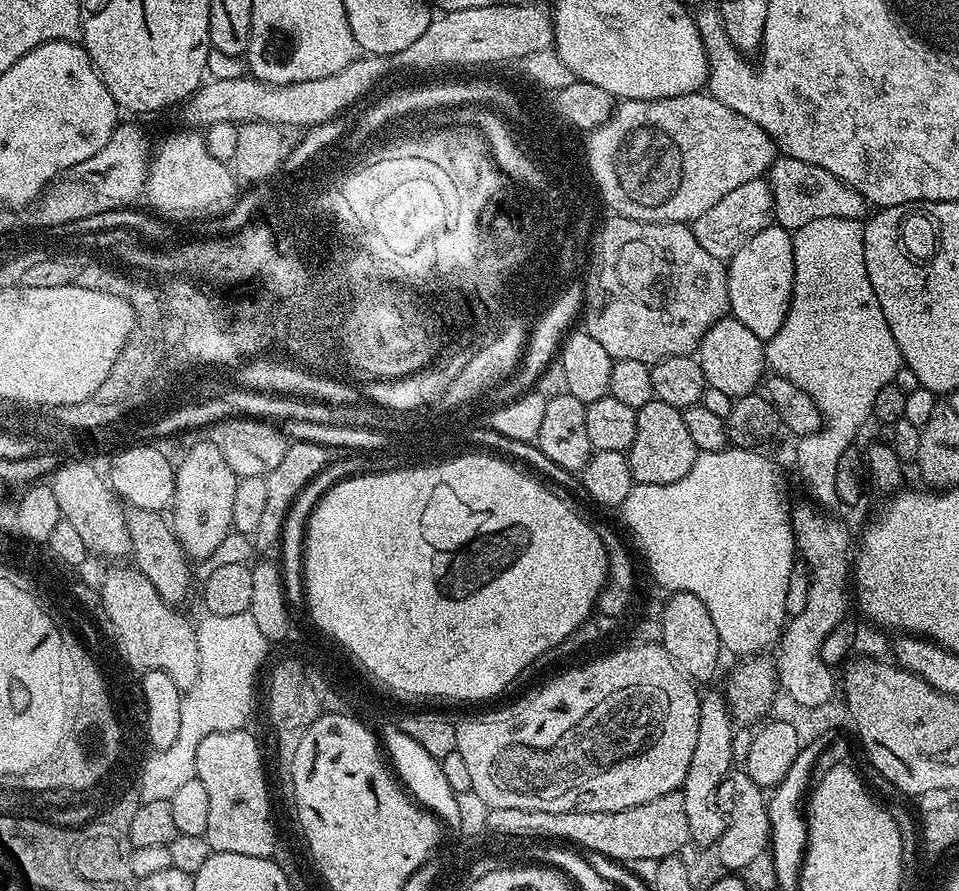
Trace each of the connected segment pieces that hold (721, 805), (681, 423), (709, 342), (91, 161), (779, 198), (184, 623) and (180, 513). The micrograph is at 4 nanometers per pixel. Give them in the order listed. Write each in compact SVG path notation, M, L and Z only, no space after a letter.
M729 771L718 786L716 807L726 817L726 823L720 829L720 840L714 846L714 855L719 867L724 870L741 870L749 865L760 852L769 849L772 827L768 817L768 800L765 789L757 786L747 772Z
M652 399L646 406L636 409L638 431L626 453L630 462L633 481L637 484L669 484L686 478L698 455L694 441L686 431L686 422L681 409L666 406L666 402Z
M725 318L710 326L698 349L705 385L734 398L753 395L766 376L764 345L765 341L760 340L758 334L746 330L746 326L737 320Z
M120 122L110 134L110 142L106 142L106 146L102 146L94 158L86 158L86 162L75 164L70 170L70 176L89 193L97 192L102 199L109 200L109 205L132 206L136 204L136 199L144 196L153 151L153 145L148 145L147 134L138 125Z
M777 155L776 161L766 173L766 181L773 194L774 220L781 228L795 230L806 226L806 222L814 222L814 218L850 218L863 221L870 212L868 201L862 194L858 194L858 190L846 186L846 182L830 174L830 170L822 170L822 166L814 166L798 158Z
M116 566L112 573L105 578L104 581L98 584L100 605L104 610L107 622L111 625L111 631L115 633L117 648L120 651L120 656L124 659L129 669L135 670L140 668L141 673L149 672L150 670L162 670L166 674L170 674L170 678L174 678L174 682L180 689L187 690L196 685L198 678L198 670L200 663L198 662L198 638L196 637L196 629L193 621L188 621L186 617L180 613L173 605L167 604L162 598L162 594L158 594L158 590L154 590L154 586L150 586L150 578L146 578L135 566L128 566L128 568L120 568L124 566Z
M204 440L196 444L184 457L176 469L176 494L170 505L170 523L176 533L186 557L193 561L212 556L224 544L228 532L233 531L234 494L238 477L232 473L219 443Z

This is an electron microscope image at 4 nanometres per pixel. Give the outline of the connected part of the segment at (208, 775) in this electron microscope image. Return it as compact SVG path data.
M236 728L233 732L219 732L210 734L210 738L202 738L202 746L198 746L196 759L196 779L206 786L206 795L210 798L210 819L206 822L206 839L212 852L225 852L226 854L250 854L254 858L271 857L278 843L276 837L276 824L272 821L272 800L268 797L268 780L264 777L264 760L260 757L260 744L244 728Z

